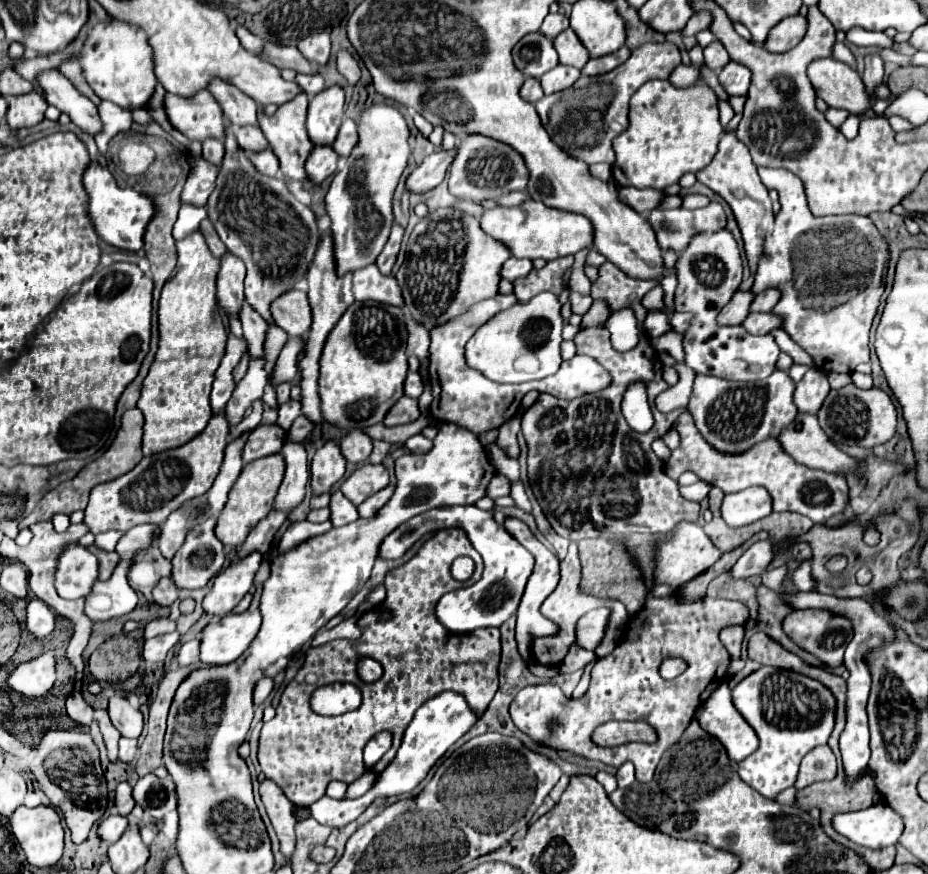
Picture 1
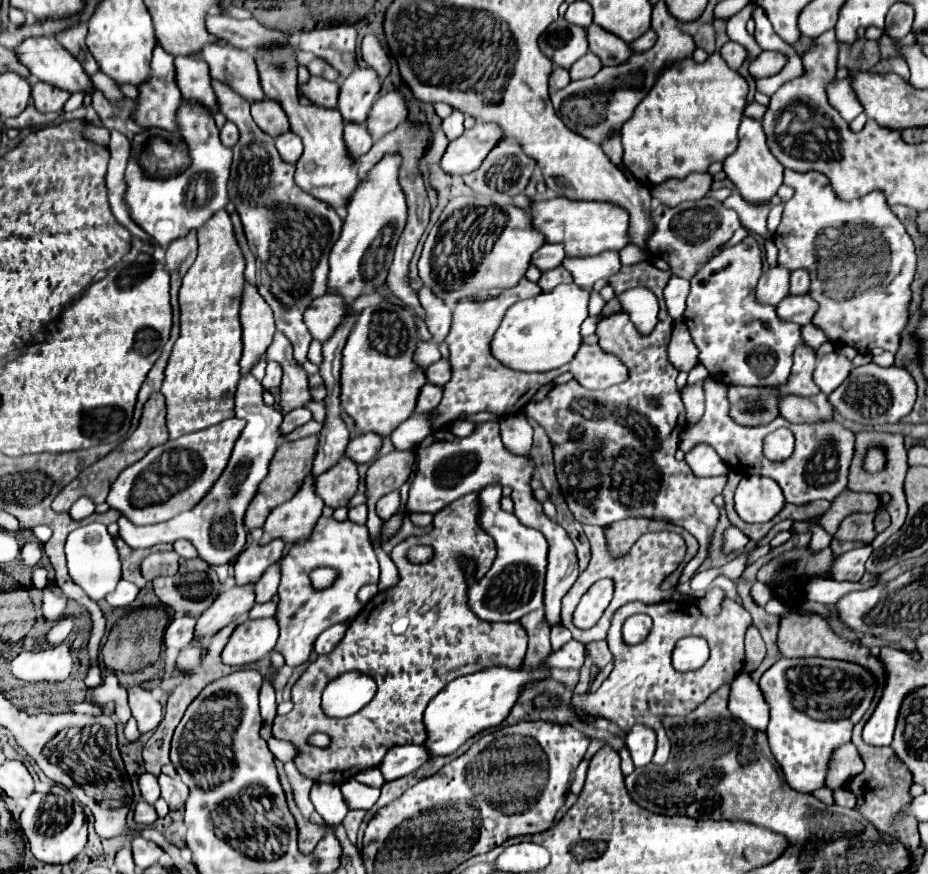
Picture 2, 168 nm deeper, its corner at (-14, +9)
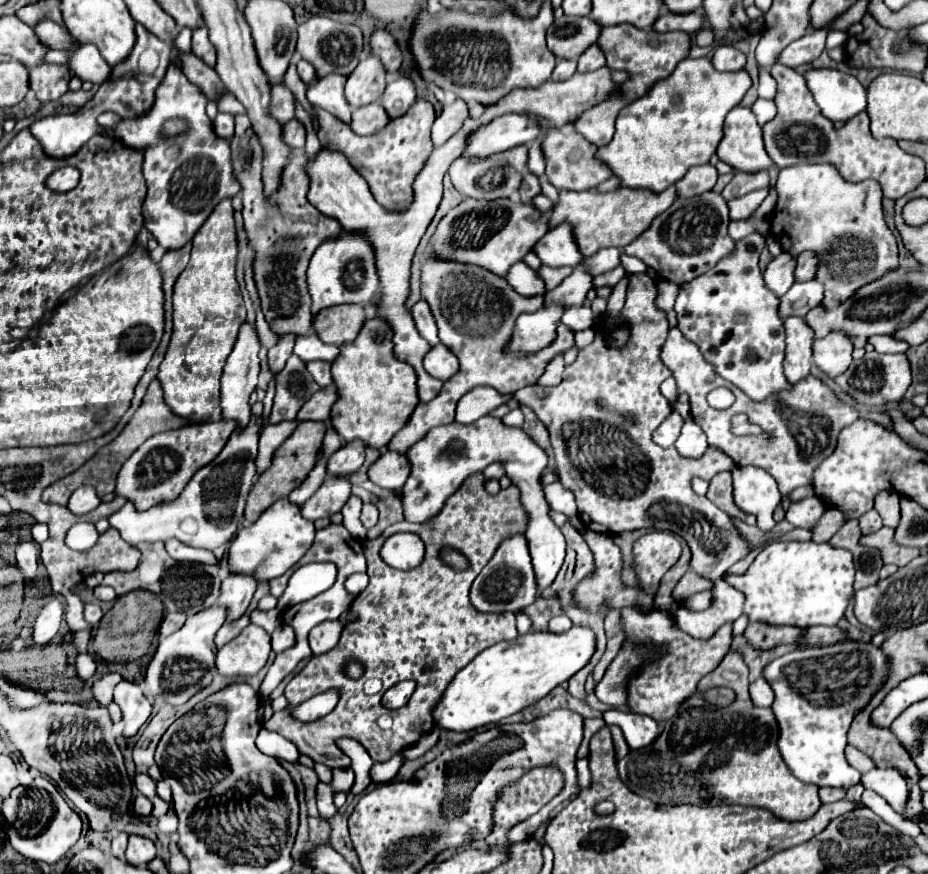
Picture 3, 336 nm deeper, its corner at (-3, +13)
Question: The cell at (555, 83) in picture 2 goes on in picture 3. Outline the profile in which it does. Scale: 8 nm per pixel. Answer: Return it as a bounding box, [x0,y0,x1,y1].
[551,60,577,80]

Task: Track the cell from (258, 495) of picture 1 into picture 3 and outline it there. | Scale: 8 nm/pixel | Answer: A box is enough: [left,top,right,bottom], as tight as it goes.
[245,420,327,522]

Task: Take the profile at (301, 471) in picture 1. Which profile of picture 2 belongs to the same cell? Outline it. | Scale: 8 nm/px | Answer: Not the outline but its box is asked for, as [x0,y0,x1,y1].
[260,474,322,544]

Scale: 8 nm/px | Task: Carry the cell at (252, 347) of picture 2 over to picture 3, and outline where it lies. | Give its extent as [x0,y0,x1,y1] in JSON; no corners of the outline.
[221,322,261,428]

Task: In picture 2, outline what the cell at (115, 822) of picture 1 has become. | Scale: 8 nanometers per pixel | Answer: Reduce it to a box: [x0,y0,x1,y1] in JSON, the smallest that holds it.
[134,800,158,826]

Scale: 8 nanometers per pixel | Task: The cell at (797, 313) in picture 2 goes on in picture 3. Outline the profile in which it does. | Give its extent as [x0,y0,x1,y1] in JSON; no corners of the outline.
[779,280,823,318]

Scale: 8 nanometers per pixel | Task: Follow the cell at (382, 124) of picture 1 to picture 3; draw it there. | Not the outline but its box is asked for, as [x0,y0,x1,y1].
[307,232,379,316]

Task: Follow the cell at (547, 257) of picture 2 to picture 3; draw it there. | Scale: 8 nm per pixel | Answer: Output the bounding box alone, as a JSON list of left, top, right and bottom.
[533,224,583,266]

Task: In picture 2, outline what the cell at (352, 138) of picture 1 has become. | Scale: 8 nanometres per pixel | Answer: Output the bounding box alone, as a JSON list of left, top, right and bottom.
[364,92,408,140]

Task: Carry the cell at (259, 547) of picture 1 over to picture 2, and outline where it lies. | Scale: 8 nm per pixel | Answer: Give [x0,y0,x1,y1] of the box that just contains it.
[234,538,284,584]

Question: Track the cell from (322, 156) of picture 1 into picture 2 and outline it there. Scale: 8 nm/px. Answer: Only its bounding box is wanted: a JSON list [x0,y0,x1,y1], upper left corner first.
[344,122,372,160]

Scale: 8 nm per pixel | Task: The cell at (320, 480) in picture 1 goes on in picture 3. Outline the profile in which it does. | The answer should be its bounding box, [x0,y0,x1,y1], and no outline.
[301,474,351,522]

